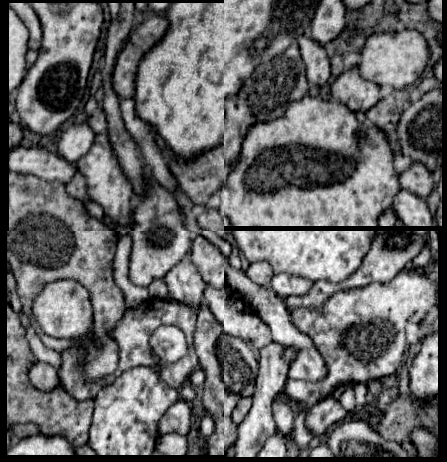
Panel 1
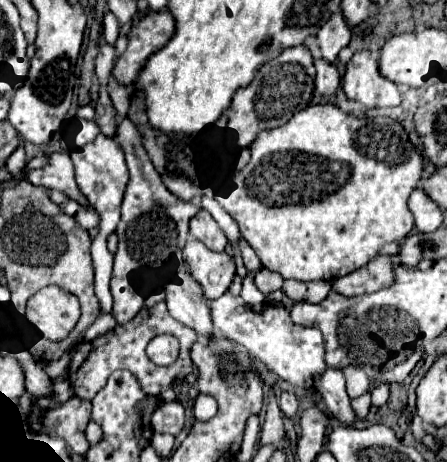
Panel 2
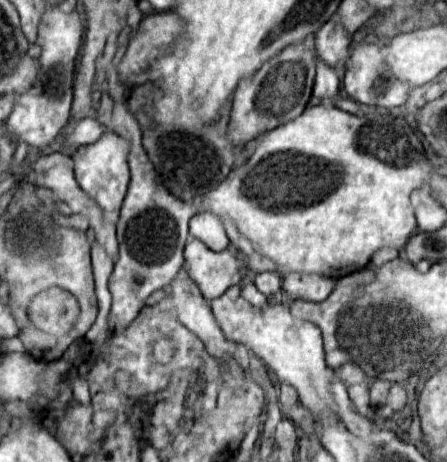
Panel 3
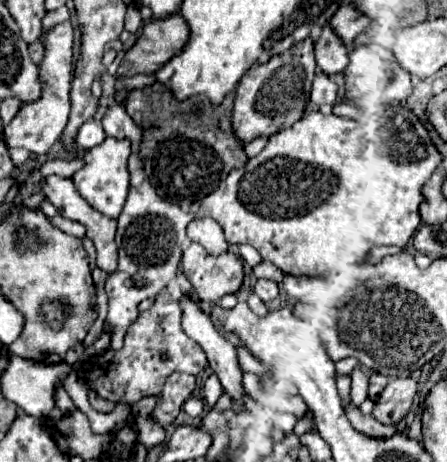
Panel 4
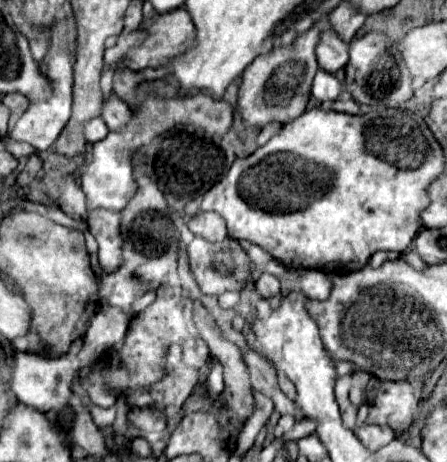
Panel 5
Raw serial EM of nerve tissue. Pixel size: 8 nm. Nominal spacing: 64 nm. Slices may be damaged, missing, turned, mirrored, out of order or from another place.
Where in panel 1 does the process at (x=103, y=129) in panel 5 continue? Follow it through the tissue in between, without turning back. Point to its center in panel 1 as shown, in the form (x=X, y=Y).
(x=79, y=140)

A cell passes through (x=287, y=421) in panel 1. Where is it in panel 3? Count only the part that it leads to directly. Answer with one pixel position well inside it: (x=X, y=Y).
(x=289, y=396)

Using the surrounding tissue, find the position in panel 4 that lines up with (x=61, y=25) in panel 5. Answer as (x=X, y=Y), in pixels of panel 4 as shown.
(x=59, y=30)

